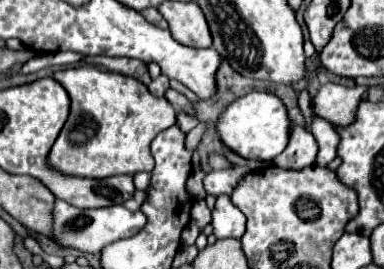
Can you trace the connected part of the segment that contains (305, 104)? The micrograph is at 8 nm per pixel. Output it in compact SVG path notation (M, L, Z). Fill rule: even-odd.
M308 91L299 93L299 109L301 109L301 113L303 113L305 121L307 121L307 127L309 127L313 117L311 117L311 97L309 97Z

